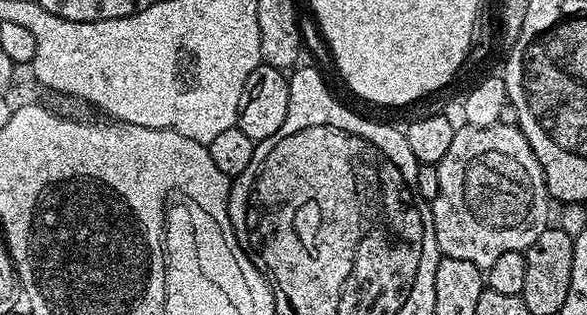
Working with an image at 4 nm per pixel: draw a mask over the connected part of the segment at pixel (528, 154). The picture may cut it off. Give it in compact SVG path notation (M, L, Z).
M496 124L477 128L460 125L453 136L453 144L449 144L449 152L437 164L441 188L432 200L431 215L433 228L437 236L440 255L455 260L469 260L469 264L477 264L486 272L505 252L514 250L527 251L549 228L547 217L551 214L553 199L547 193L545 176L533 148L529 148L529 140L519 131L518 125L503 126Z

